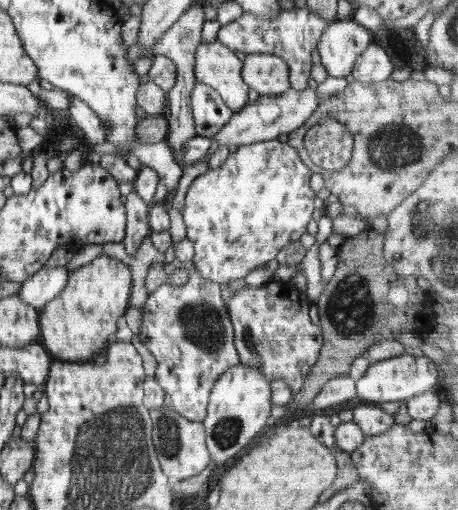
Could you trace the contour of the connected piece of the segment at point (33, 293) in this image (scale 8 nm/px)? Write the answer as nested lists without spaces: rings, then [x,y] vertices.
[[[66,265],[55,268],[44,266],[22,282],[18,295],[22,301],[40,310],[64,290],[70,274]]]

